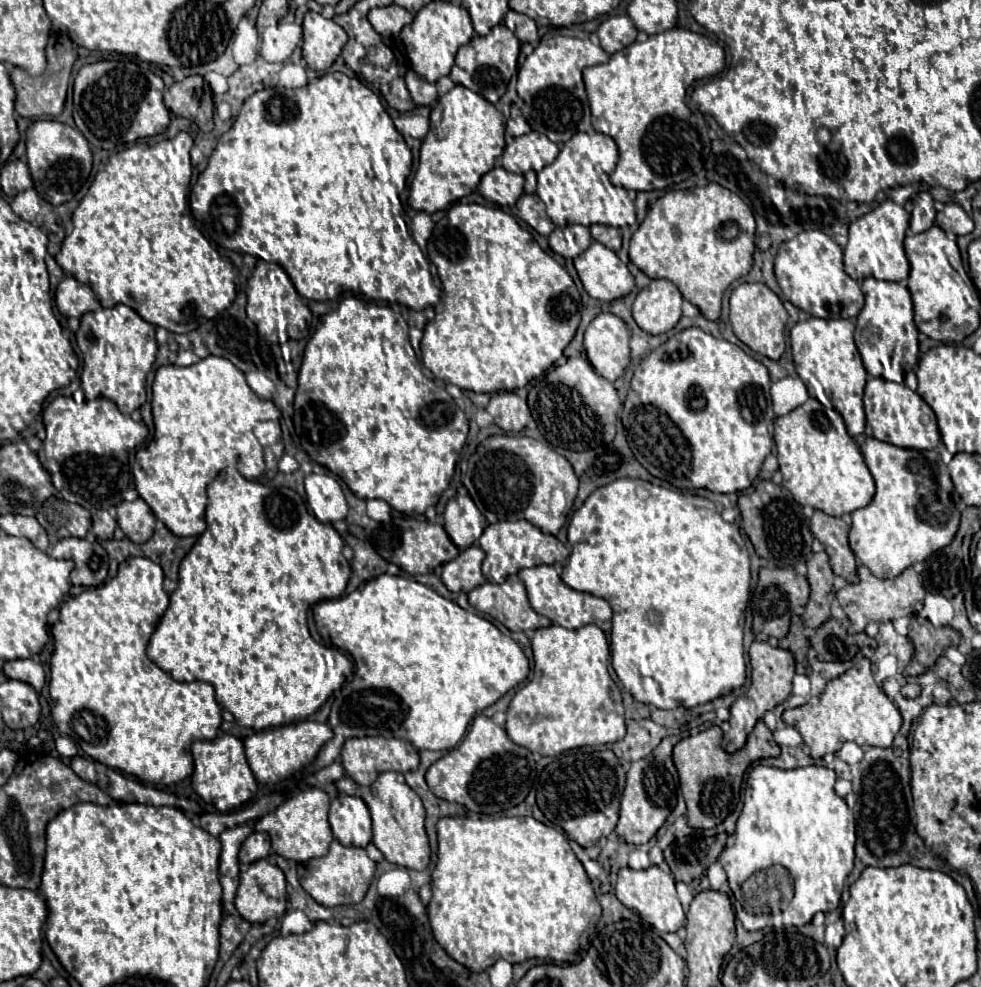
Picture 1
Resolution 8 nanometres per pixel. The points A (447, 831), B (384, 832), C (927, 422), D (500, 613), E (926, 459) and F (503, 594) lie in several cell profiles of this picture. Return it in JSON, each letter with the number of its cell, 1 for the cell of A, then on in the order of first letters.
{"A":1,"B":2,"C":3,"D":4,"E":5,"F":4}

